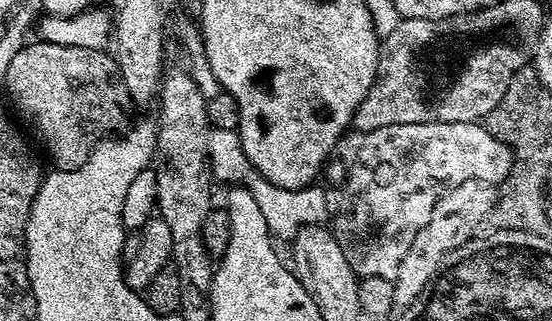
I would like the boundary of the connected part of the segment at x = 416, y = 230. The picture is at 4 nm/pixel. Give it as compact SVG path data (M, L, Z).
M433 121L432 123L400 123L399 125L388 125L381 130L380 137L382 141L378 141L379 134L374 131L367 132L366 137L362 141L362 146L358 149L358 154L354 157L354 162L350 165L350 174L346 177L346 189L341 197L346 200L346 213L342 213L342 221L332 221L332 234L337 240L342 237L339 247L346 245L348 263L351 265L352 271L358 279L379 276L380 279L393 281L400 263L404 263L404 254L407 253L408 247L412 247L412 239L416 239L416 235L420 235L424 223L428 223L428 219L432 219L432 207L436 207L436 203L446 194L452 187L460 187L460 183L468 183L472 179L480 179L492 183L496 187L501 186L506 177L514 170L514 153L500 139L496 139L486 130L485 124L478 121Z

